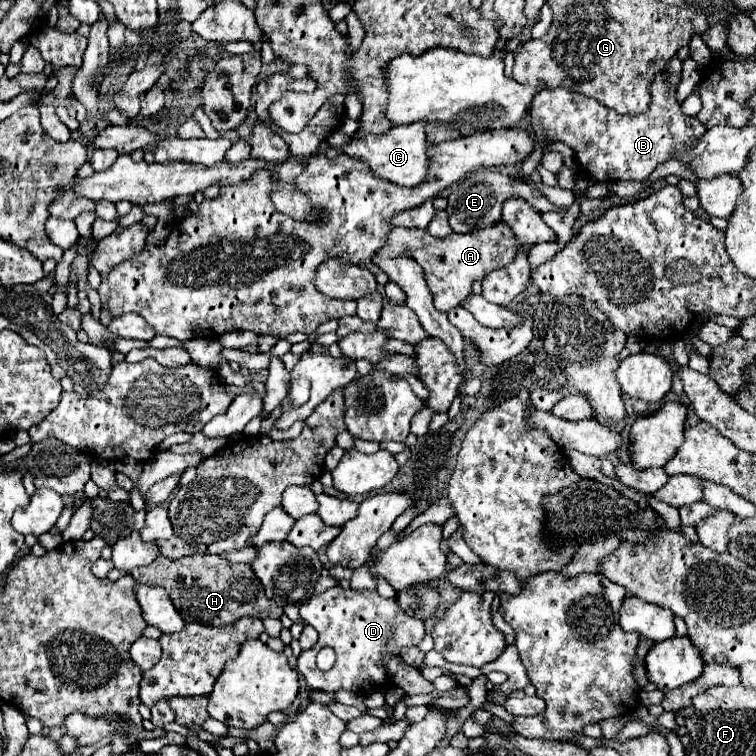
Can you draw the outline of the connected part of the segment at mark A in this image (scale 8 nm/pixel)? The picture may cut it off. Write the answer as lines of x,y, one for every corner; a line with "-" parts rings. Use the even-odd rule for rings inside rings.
495,223
485,229
475,229
465,235
451,233
445,239
437,239
429,235
429,231
421,229
391,229
387,233
385,245
377,251
379,257
411,257
415,259
423,271
429,289
435,297
435,309
447,313
449,309
461,305
469,293
471,285
475,281
481,281
487,273
501,269
509,265
515,259
515,253
519,251
519,243
515,241
515,233
503,223

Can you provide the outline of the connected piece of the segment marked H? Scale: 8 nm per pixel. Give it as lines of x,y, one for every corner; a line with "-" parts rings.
191,555
181,559
157,557
147,567
135,567
131,571
133,579
139,583
165,587
175,609
185,621
203,623
203,625
229,625
245,615
265,619
283,615
283,609
265,597
263,587
249,565
245,563
229,563
219,555

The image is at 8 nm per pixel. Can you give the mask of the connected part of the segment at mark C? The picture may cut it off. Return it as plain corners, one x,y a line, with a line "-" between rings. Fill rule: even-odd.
411,123
403,127
391,127
385,133
355,133
343,147
341,153
363,161
373,177
397,183
401,187
415,187
427,177
427,143
425,143
425,123

